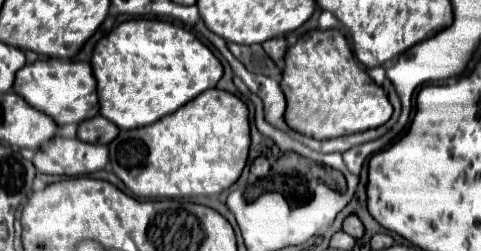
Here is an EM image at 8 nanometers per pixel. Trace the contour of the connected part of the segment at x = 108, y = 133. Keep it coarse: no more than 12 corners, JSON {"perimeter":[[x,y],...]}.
{"perimeter":[[103,116],[83,120],[77,138],[109,144],[119,128]]}

